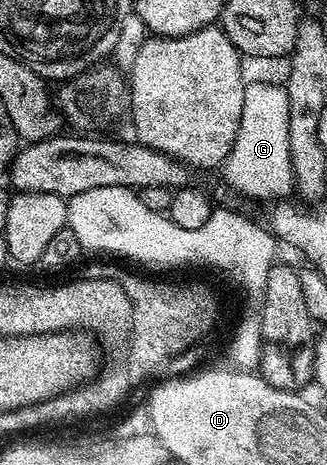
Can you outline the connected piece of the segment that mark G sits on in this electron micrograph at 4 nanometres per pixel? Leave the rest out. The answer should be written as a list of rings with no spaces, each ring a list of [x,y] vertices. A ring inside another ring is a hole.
[[[247,84],[241,123],[222,171],[227,181],[250,197],[283,198],[293,188],[288,150],[288,97],[280,85]]]

